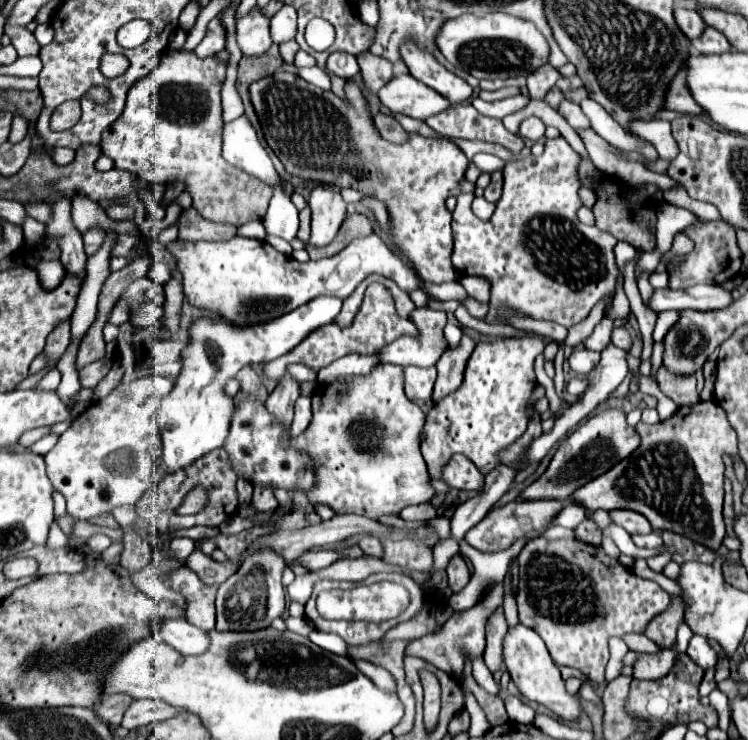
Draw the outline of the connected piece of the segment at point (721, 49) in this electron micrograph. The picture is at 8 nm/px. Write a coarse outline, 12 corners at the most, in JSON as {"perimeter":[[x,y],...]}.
{"perimeter":[[714,28],[692,42],[698,54],[732,52],[726,36]]}

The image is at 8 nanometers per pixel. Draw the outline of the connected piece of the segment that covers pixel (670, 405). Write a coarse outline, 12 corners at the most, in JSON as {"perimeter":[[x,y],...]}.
{"perimeter":[[662,392],[658,398],[660,420],[668,420],[678,406]]}

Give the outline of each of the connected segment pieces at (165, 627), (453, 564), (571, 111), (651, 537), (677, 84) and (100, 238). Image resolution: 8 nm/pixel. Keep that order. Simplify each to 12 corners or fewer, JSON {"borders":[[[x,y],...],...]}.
{"borders":[[[168,618],[154,632],[184,656],[206,652],[210,632],[186,618]],[[462,556],[450,560],[448,584],[460,592],[471,578]],[[562,100],[562,114],[572,128],[588,128],[588,118],[580,106]],[[658,530],[632,540],[638,548],[658,548],[662,536]],[[688,72],[672,80],[664,108],[708,116],[686,86]],[[92,228],[84,234],[86,254],[96,254],[106,232]]]}

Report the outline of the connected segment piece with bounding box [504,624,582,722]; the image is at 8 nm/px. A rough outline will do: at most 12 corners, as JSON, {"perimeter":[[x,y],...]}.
{"perimeter":[[534,630],[504,638],[504,664],[522,696],[564,722],[580,720],[558,666]]}

